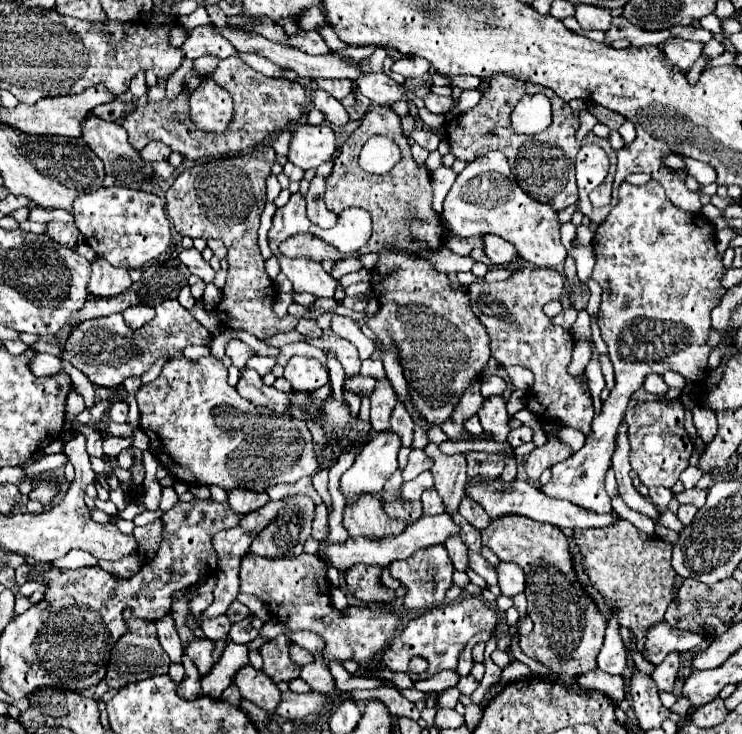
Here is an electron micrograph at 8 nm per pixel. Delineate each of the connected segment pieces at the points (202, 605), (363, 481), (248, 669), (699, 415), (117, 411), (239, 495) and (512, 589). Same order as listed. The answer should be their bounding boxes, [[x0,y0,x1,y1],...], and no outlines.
[[189,594,213,614],[341,432,401,500],[233,664,279,712],[693,404,718,444],[107,400,127,424],[227,488,269,514],[495,562,525,598]]

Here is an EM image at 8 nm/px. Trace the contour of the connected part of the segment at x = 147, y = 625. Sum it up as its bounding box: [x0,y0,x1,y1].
[105,608,171,688]

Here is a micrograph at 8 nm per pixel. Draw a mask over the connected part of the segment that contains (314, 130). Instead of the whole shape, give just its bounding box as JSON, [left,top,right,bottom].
[289,124,335,168]

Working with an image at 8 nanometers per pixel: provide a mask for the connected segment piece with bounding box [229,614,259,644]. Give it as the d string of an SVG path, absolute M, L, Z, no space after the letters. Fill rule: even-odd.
M251 614L247 616L247 618L243 619L243 622L233 624L231 630L229 630L229 638L231 638L233 642L243 642L243 644L247 644L247 642L251 642L253 638L257 638L259 632L253 630L253 627L251 626L251 620L254 617L255 616ZM247 628L249 628L249 630L247 630Z

